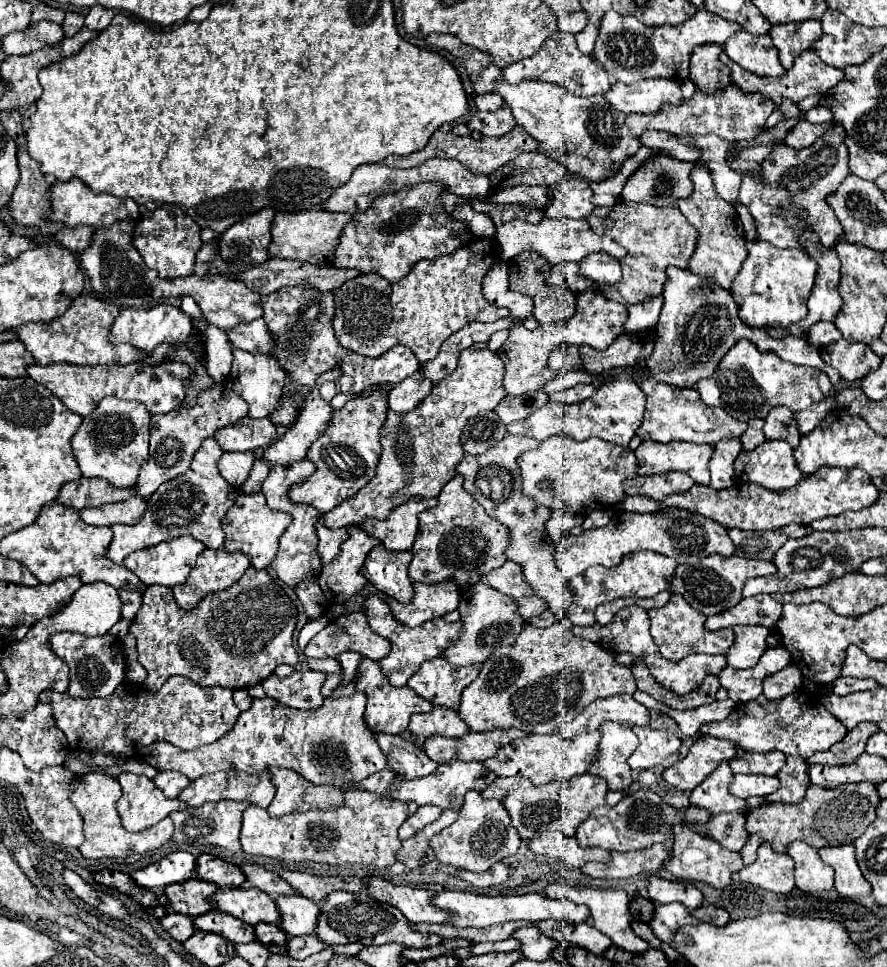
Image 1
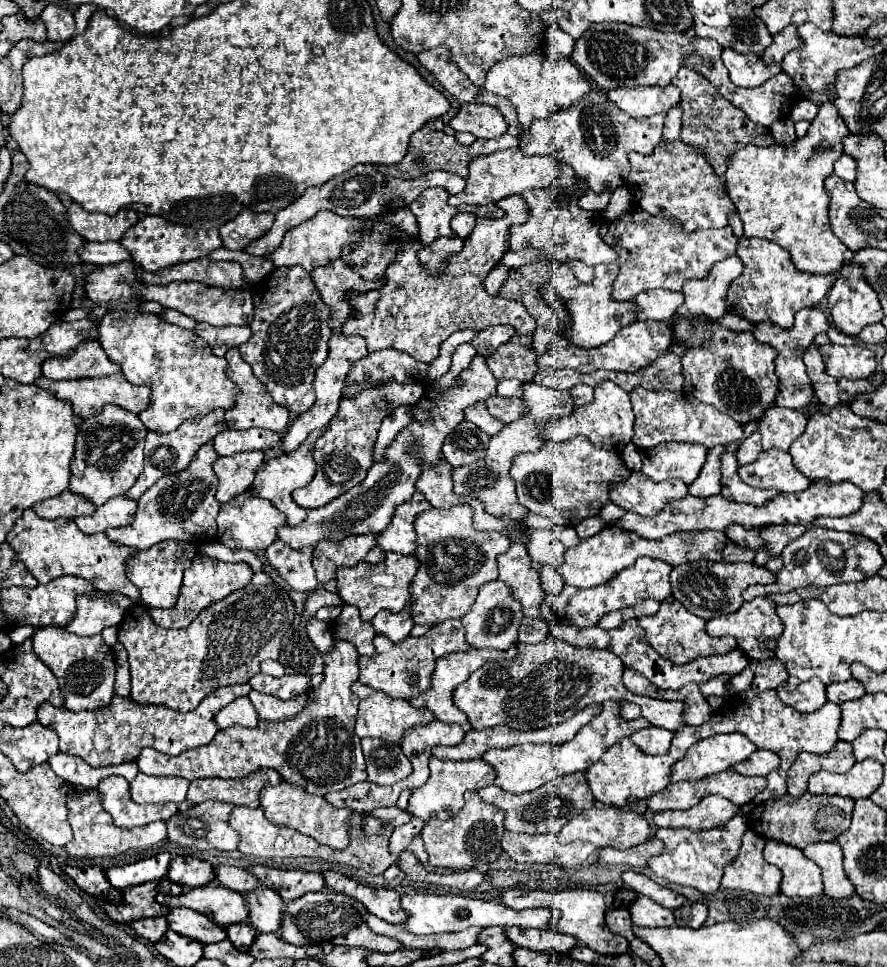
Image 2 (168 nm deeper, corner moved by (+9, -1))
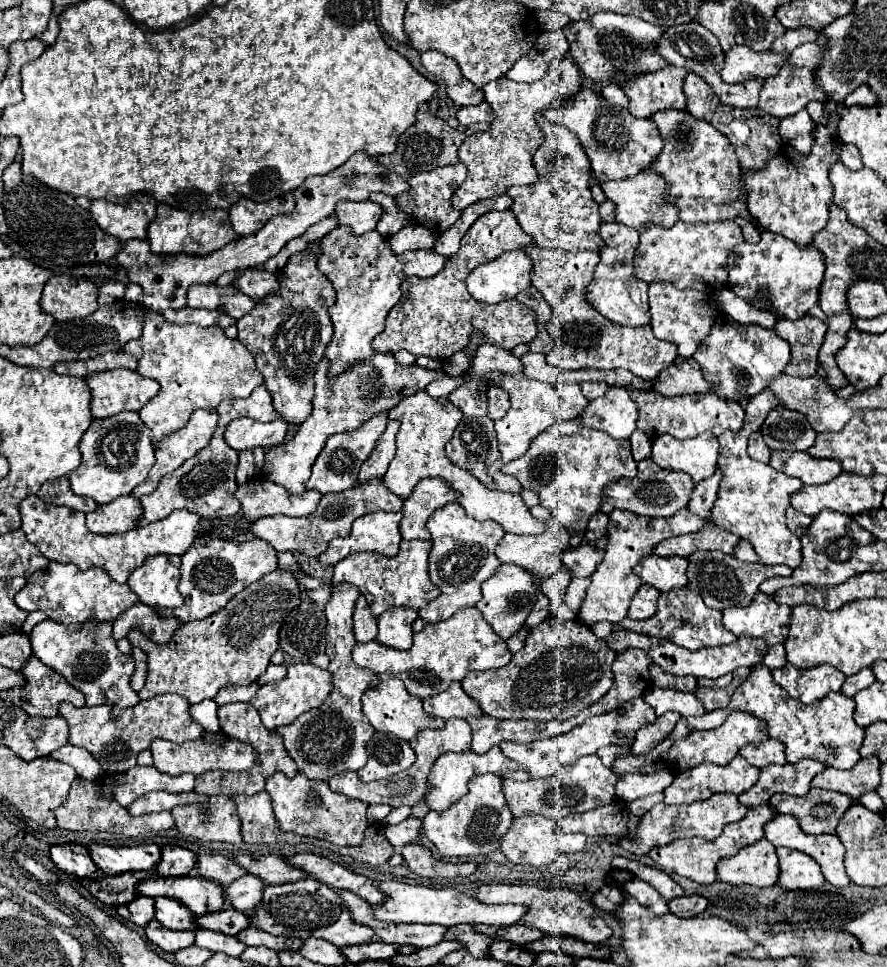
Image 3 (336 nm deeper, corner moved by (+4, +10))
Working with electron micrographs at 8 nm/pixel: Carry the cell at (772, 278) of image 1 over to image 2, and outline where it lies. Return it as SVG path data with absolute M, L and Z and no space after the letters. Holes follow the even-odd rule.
M740 237L736 255L742 259L744 271L738 279L730 283L726 307L730 313L740 315L754 325L762 321L772 321L780 327L792 327L796 311L804 307L814 307L828 293L836 279L836 273L814 275L796 269L788 251L780 249L768 239Z

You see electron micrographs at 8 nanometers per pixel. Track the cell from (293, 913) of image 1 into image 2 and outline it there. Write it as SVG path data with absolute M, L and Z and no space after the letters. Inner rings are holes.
M260 885L258 891L246 895L246 903L250 909L250 925L260 933L278 933L284 917L284 901L276 891Z

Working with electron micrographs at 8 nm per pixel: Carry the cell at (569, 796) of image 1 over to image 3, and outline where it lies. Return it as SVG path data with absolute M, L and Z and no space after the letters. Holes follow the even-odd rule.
M589 754L561 768L551 778L539 778L539 780L527 780L527 782L503 780L503 794L507 798L507 806L513 812L513 816L521 816L525 812L537 812L553 820L559 820L575 812L587 812L599 806L613 804L617 800L615 798L617 780L619 778L613 772L609 772L609 768L605 768L595 754Z

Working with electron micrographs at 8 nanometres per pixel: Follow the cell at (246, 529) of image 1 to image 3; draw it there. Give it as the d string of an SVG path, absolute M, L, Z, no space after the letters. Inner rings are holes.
M259 478L241 484L237 490L237 500L241 502L243 520L251 522L269 514L307 516L315 512L321 492L307 490L303 494L291 494L287 488Z

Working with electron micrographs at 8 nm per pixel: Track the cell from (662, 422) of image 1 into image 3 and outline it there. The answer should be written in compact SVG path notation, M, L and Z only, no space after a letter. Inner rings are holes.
M637 390L637 392L631 392L631 398L637 402L637 412L639 412L637 428L643 430L649 438L671 434L683 440L683 438L695 438L701 432L713 432L715 436L721 436L725 430L739 432L745 418L745 410L737 400L725 400L725 398L719 398L717 394L665 398L655 392Z

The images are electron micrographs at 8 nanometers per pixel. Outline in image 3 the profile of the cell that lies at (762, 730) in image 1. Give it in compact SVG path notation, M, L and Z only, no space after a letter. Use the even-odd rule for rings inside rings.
M757 664L757 668L753 668L753 672L747 676L747 680L735 690L731 704L725 710L707 712L701 718L681 718L673 730L673 734L663 744L657 744L657 748L653 752L649 752L649 756L633 756L631 750L629 750L629 756L621 756L621 760L617 760L615 774L617 776L635 774L635 772L653 774L655 770L669 768L667 752L669 752L669 746L673 744L673 740L685 738L685 734L689 730L717 728L719 724L723 724L725 716L729 716L729 712L733 712L733 708L745 708L747 712L761 716L761 720L765 720L769 724L769 736L785 744L785 756L787 756L789 764L795 764L803 758L811 758L811 760L821 760L829 768L849 770L861 758L859 748L863 744L863 728L859 728L853 720L853 710L855 710L853 698L849 698L841 692L833 692L833 694L827 694L825 698L821 698L817 704L805 706L805 704L793 700L783 688L773 684L771 672L763 664Z

